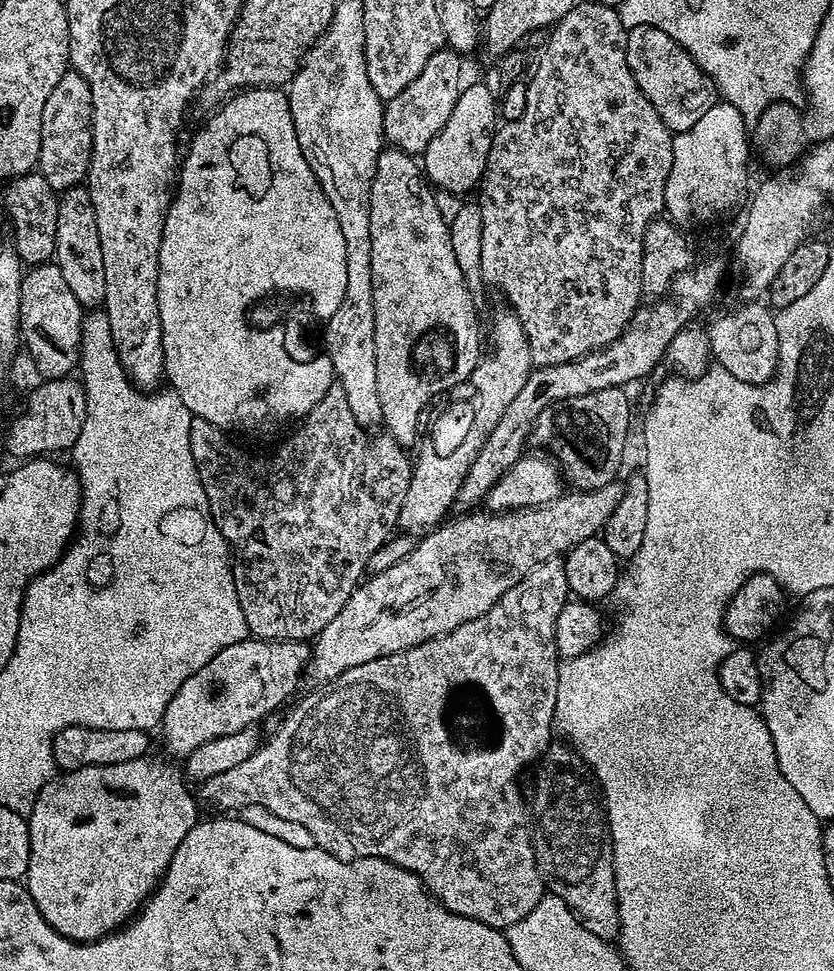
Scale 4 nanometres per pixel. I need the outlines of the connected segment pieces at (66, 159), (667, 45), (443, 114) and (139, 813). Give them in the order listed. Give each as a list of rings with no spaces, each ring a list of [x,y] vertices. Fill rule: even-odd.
[[[71,75],[61,76],[42,110],[38,171],[57,190],[79,185],[87,177],[92,151],[92,95],[87,84]]]
[[[650,24],[631,25],[628,32],[626,58],[638,86],[642,90],[642,94],[646,94],[646,98],[650,98],[654,110],[658,110],[658,114],[666,122],[666,126],[673,134],[690,130],[690,126],[694,126],[694,122],[698,122],[698,118],[702,118],[702,114],[706,114],[706,110],[710,110],[710,106],[714,102],[714,85],[712,81],[696,65],[696,59],[689,56],[688,51],[670,34],[663,32],[660,28],[652,28]]]
[[[447,46],[439,48],[416,75],[416,79],[383,105],[382,136],[389,145],[399,148],[401,152],[417,154],[435,136],[439,137],[443,133],[462,91],[460,60],[461,53],[453,52]]]
[[[145,754],[133,760],[120,760],[117,764],[95,764],[85,768],[75,768],[72,772],[57,775],[37,794],[31,812],[27,813],[30,854],[28,855],[26,887],[30,898],[36,903],[36,909],[42,914],[42,918],[46,918],[48,925],[54,931],[61,932],[68,940],[81,942],[99,940],[100,937],[116,931],[125,922],[131,920],[137,909],[143,905],[155,889],[160,877],[164,875],[164,871],[168,869],[168,863],[172,861],[175,853],[172,848],[178,850],[182,838],[186,838],[186,834],[192,829],[193,823],[197,819],[195,806],[188,804],[191,802],[192,796],[190,793],[184,792],[185,773],[177,765],[176,769],[171,764],[171,762],[173,763],[171,759],[163,760],[160,756],[152,755]],[[163,784],[168,792],[156,792]]]

